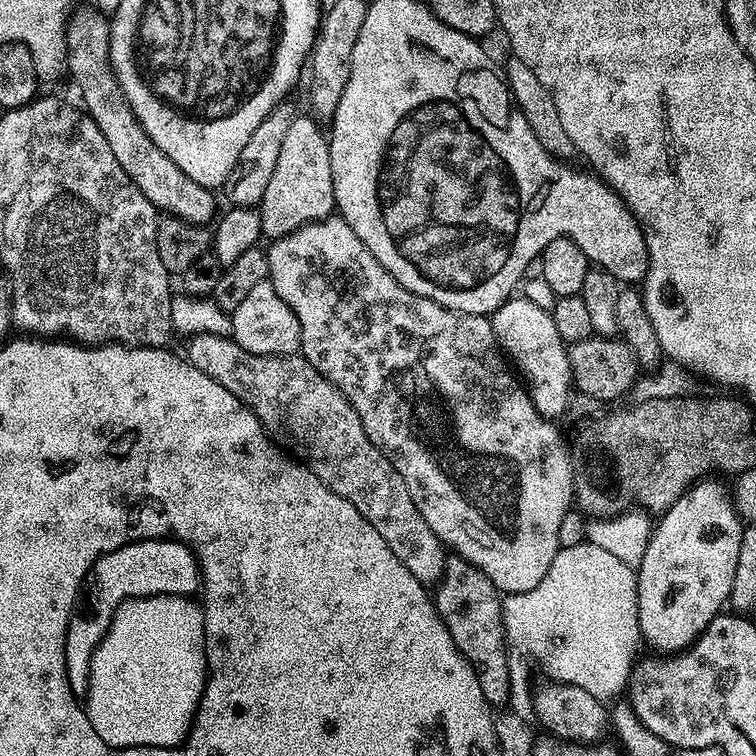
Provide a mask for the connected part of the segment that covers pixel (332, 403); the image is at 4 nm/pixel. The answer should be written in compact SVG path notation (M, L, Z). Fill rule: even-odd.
M198 334L187 341L188 363L226 386L260 420L264 431L281 449L294 454L304 467L334 494L346 498L386 538L386 546L398 554L398 562L425 586L440 583L446 559L445 545L418 514L410 490L398 470L370 442L350 401L300 354L263 356L242 350L231 336Z

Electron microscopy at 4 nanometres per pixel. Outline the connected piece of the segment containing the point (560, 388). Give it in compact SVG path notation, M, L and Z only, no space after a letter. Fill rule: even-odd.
M509 298L498 311L491 313L496 343L522 377L528 397L534 402L536 409L544 416L557 418L556 416L567 410L568 403L571 402L572 396L574 397L568 349L564 340L558 338L551 311L539 308L525 298L516 299Z

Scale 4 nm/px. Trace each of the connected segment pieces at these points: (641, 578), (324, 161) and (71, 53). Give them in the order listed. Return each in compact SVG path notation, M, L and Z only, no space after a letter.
M716 478L697 480L684 491L678 502L674 502L674 506L662 513L638 566L636 589L640 635L643 643L652 647L649 649L660 654L675 654L689 648L729 603L728 595L730 586L734 586L734 566L738 566L738 546L742 542L744 528L736 505L730 499L729 489L712 479Z
M293 115L278 153L278 163L274 166L270 186L266 186L266 194L258 205L260 231L269 241L281 240L302 226L327 220L333 215L336 206L328 136L325 129L323 132L315 124L317 121L308 116Z
M99 10L80 11L73 11L68 18L68 26L64 30L64 50L66 69L80 91L79 103L83 111L96 123L98 130L102 130L102 138L106 138L114 158L118 158L118 166L126 170L130 182L146 194L155 208L191 224L211 225L217 215L213 189L203 188L190 178L190 174L182 174L182 170L170 162L170 157L154 146L150 134L146 134L143 119L132 109L135 108L133 101L126 98L124 86L118 82L116 70L110 66L110 30L105 13Z

